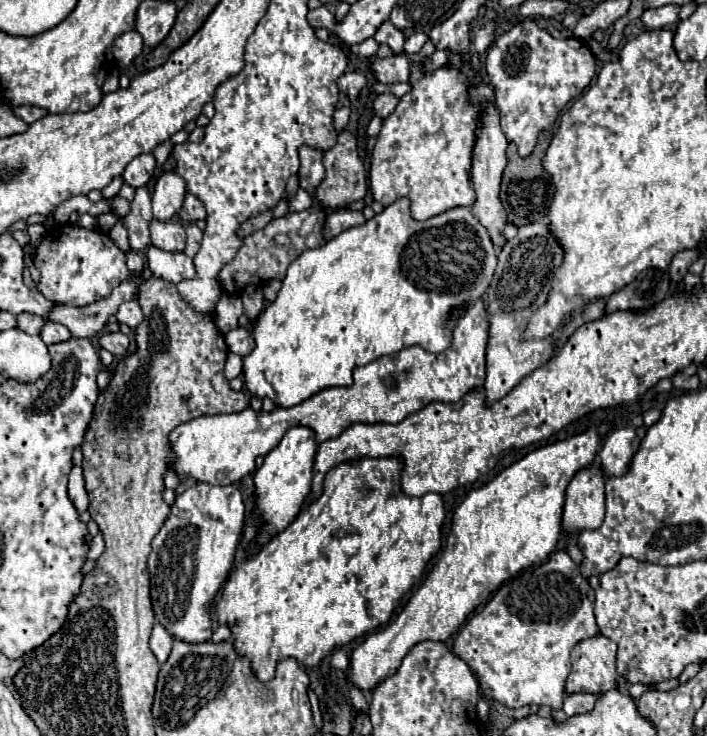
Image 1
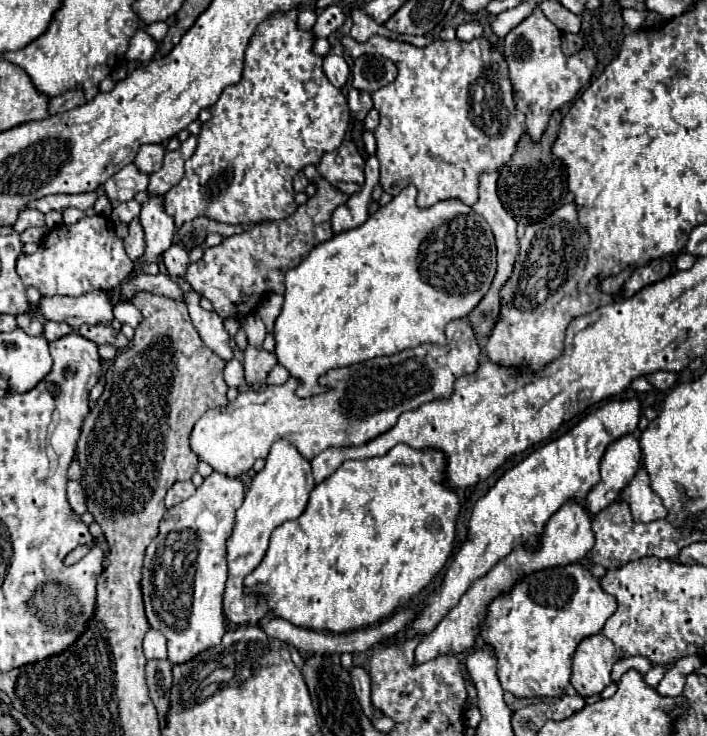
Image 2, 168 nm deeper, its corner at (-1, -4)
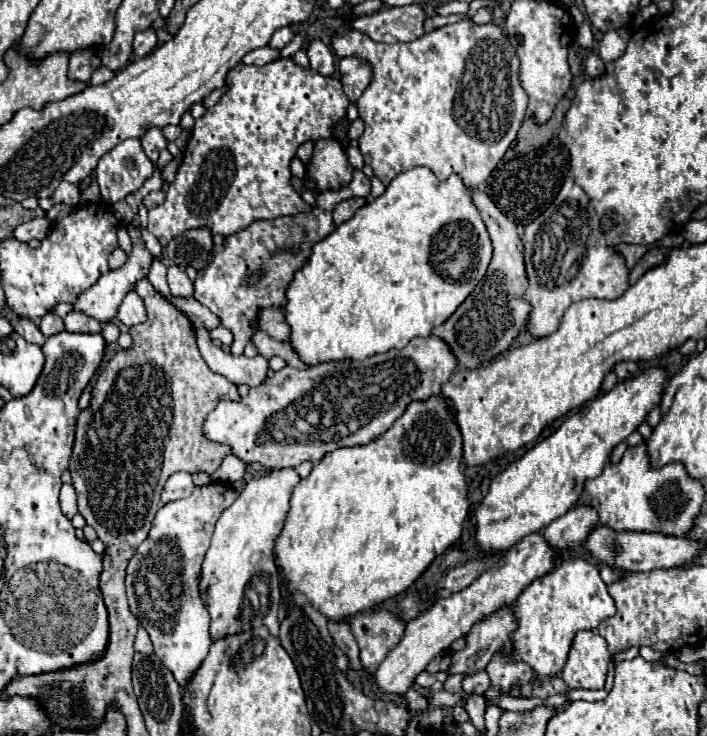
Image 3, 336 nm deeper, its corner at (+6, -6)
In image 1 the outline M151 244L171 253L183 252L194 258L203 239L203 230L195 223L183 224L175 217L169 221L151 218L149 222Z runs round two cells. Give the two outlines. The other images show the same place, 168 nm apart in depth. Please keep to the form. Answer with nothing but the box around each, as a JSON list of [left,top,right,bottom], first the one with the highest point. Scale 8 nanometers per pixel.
[[149,217,186,253],[183,223,203,258]]

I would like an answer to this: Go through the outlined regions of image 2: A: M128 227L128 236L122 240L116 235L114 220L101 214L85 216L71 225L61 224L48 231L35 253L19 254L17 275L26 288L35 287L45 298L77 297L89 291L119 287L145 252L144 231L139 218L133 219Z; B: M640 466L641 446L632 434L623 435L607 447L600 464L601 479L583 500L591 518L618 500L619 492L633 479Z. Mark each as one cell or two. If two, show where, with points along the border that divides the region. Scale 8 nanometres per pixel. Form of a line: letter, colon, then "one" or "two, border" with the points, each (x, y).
A: two, border (124, 240), (124, 251), (136, 263)
B: one

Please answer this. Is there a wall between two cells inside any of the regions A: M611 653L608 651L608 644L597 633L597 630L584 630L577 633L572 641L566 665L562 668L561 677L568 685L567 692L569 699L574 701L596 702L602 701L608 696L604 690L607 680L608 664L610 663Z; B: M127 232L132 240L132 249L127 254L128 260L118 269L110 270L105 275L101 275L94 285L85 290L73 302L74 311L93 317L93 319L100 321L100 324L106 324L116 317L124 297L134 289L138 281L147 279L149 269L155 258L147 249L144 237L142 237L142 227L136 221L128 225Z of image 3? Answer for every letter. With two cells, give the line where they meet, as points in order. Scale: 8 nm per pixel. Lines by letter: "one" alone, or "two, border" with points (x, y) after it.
A: two, border (603, 688), (573, 688), (569, 690)
B: one

